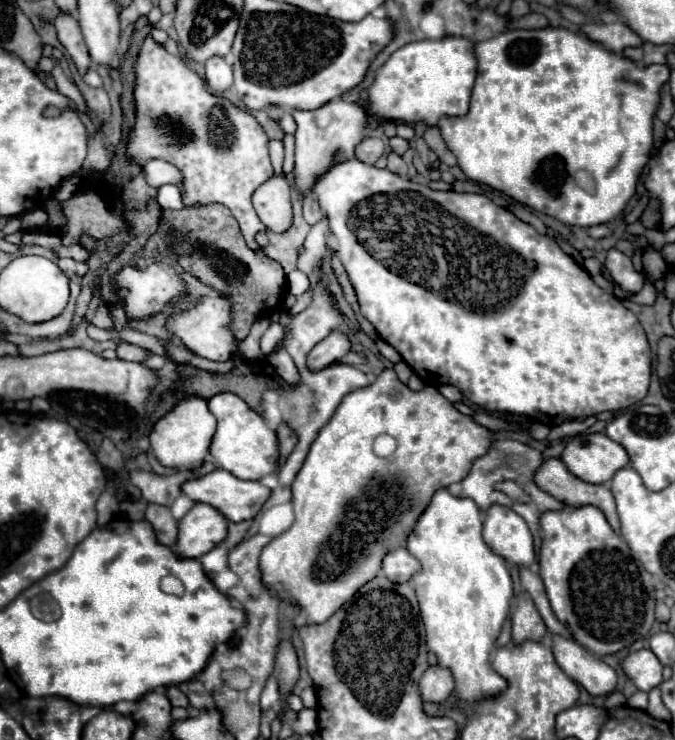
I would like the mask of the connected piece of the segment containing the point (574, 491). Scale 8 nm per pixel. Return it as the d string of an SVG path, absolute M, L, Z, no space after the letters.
M549 458L539 468L539 474L535 474L535 482L539 488L549 492L551 496L559 498L567 506L597 506L609 526L619 534L619 516L615 508L615 498L607 484L589 484L571 474L561 460Z

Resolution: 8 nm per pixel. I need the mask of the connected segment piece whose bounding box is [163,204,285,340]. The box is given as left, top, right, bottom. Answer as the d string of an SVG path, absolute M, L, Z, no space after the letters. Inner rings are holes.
M223 204L203 206L199 210L183 208L183 210L163 210L163 220L169 230L175 232L175 242L169 244L169 250L175 254L177 264L197 278L199 282L211 286L231 304L231 330L239 340L249 334L251 324L271 314L283 296L285 290L285 274L283 268L267 256L259 256L247 248L239 224L233 214ZM263 276L263 290L261 290ZM279 284L279 288L277 288Z

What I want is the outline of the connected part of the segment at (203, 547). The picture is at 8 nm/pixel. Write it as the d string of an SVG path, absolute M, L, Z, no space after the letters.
M195 504L181 520L177 532L177 556L199 558L227 536L227 520L207 504Z

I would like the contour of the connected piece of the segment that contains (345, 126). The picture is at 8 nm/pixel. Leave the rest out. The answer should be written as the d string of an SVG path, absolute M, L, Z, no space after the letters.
M335 98L317 110L291 110L297 132L295 132L295 188L305 198L313 192L317 178L329 172L335 164L347 162L355 158L355 146L363 140L363 132L367 128L367 108L357 102L345 102Z

